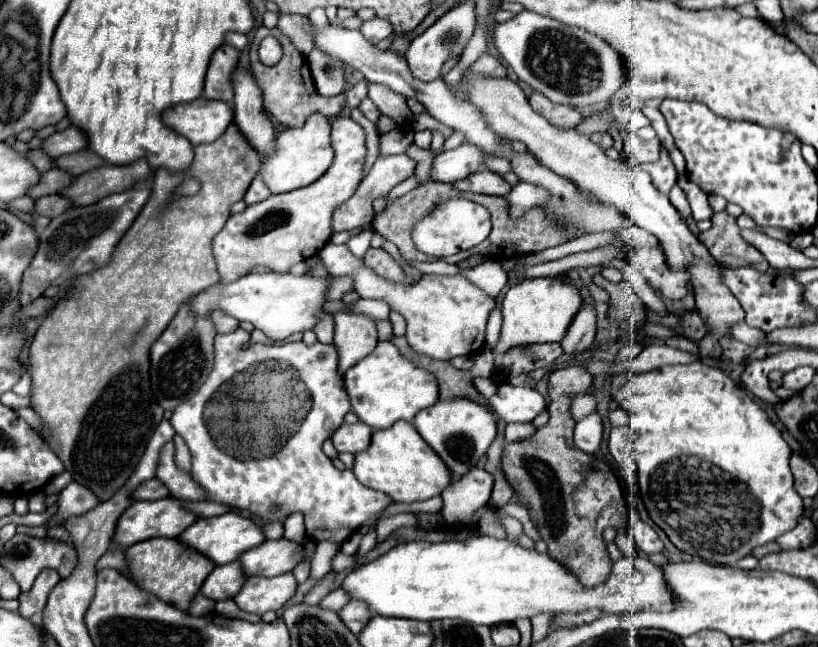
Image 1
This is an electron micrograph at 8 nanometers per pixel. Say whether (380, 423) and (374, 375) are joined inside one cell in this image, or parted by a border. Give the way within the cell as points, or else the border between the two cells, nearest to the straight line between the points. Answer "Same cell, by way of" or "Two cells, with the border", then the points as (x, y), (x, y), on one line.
Same cell, by way of (380, 399)

